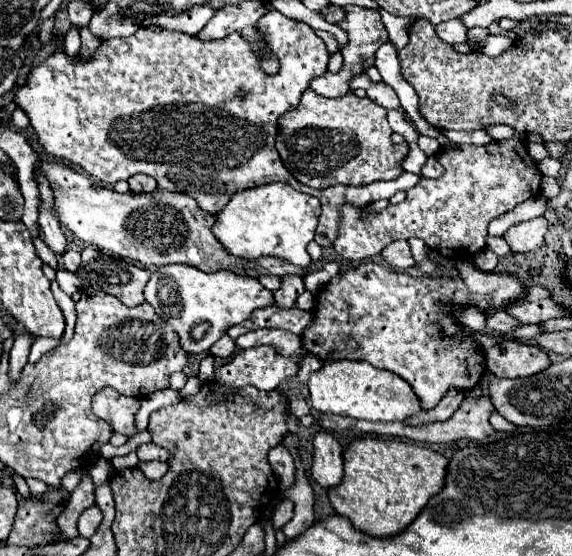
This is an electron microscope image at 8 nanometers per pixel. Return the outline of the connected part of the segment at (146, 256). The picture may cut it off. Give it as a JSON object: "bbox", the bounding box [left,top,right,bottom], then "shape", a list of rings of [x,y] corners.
{"bbox":[39,161,305,275],"shape":[[[41,161],[39,173],[47,177],[53,197],[55,211],[59,223],[69,229],[83,243],[93,245],[103,255],[119,255],[147,269],[155,269],[171,263],[185,263],[197,267],[201,271],[233,271],[237,275],[305,275],[305,269],[295,267],[283,259],[261,257],[259,261],[235,259],[229,255],[221,243],[211,233],[211,225],[215,217],[211,213],[203,213],[197,201],[185,193],[171,191],[153,191],[153,193],[117,193],[113,189],[97,185],[89,175],[75,171],[71,165],[61,161]]]}

